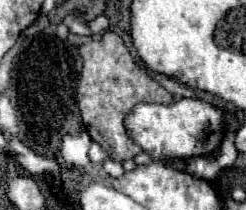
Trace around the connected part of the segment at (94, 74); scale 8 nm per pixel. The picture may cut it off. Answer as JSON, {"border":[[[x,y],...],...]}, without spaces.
{"border":[[[104,32],[92,42],[82,44],[80,56],[84,58],[84,68],[78,82],[78,108],[90,138],[100,142],[108,150],[108,156],[116,162],[136,158],[142,148],[130,140],[124,128],[124,118],[130,114],[130,110],[134,110],[134,106],[142,102],[174,104],[174,96],[136,64],[124,40],[114,32]]]}

